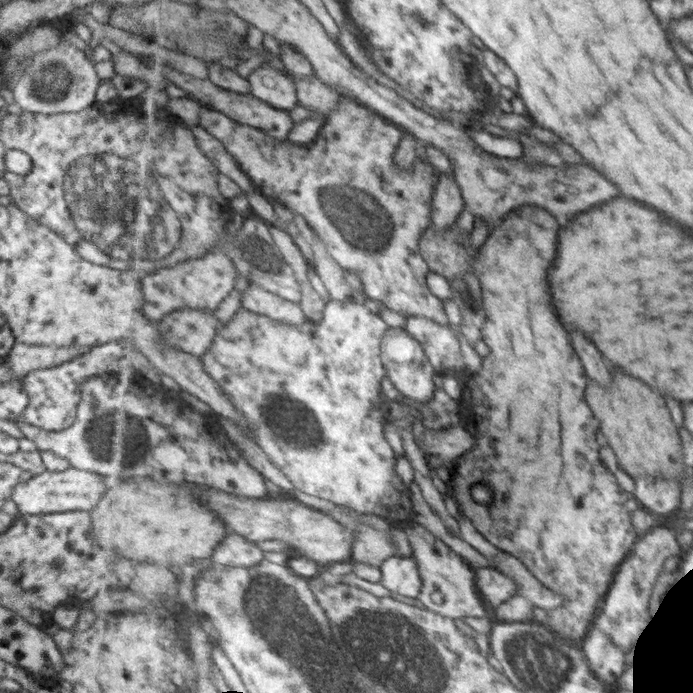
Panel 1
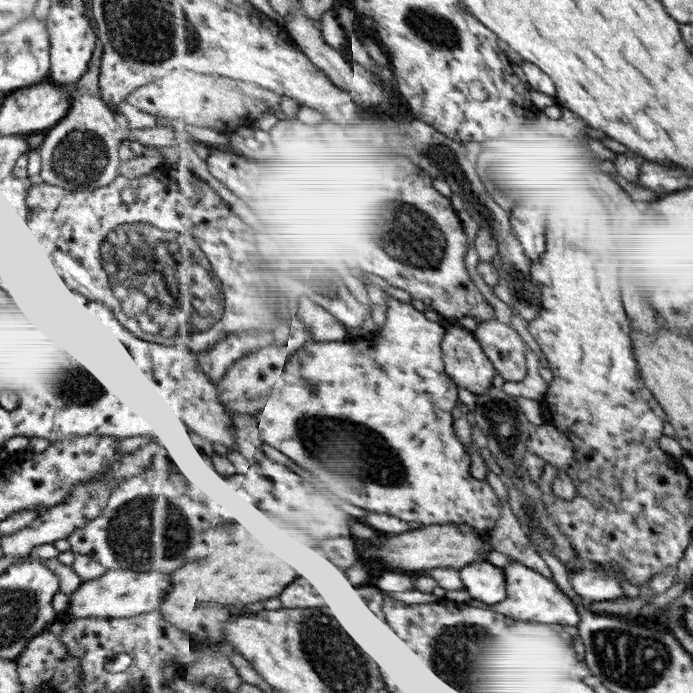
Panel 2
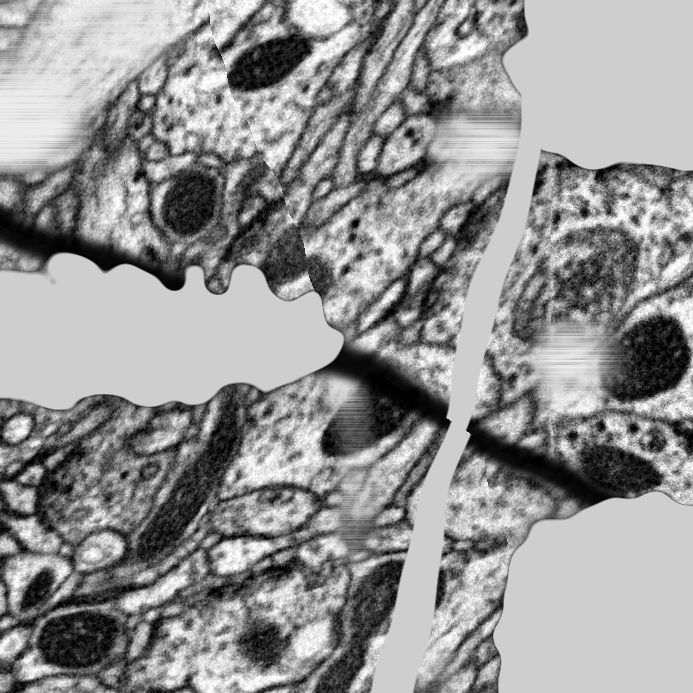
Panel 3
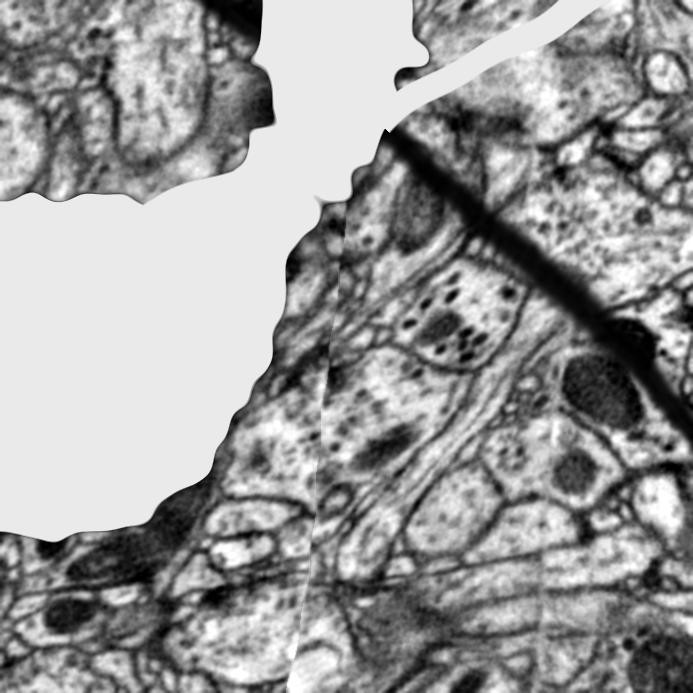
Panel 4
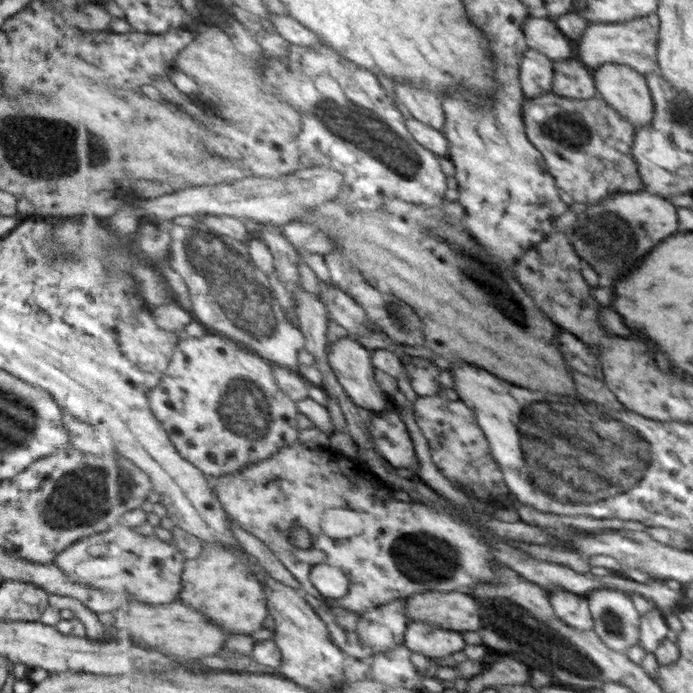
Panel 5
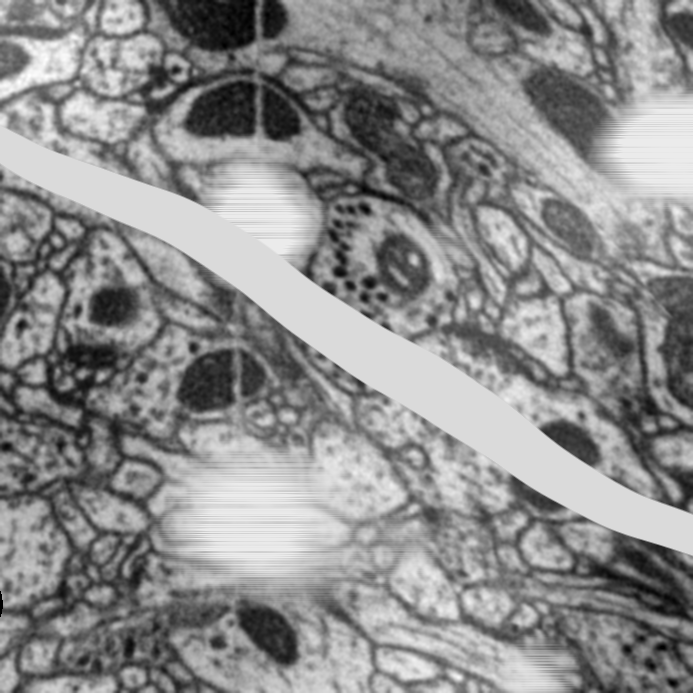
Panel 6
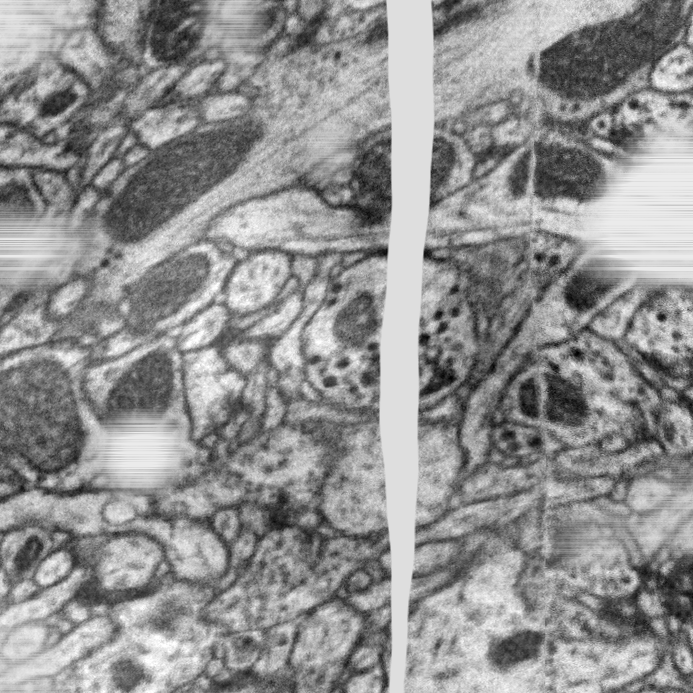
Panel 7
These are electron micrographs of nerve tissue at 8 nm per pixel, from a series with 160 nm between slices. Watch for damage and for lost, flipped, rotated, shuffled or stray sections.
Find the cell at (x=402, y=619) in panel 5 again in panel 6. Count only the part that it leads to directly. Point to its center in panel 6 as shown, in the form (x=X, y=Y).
(x=508, y=527)

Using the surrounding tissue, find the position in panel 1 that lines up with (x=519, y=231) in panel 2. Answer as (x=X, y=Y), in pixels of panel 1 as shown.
(x=469, y=225)

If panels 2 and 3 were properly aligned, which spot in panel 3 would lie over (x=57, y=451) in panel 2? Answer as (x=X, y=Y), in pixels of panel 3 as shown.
(x=653, y=443)

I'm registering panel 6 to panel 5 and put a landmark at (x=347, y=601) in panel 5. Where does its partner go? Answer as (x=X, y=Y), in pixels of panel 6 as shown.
(x=459, y=521)

